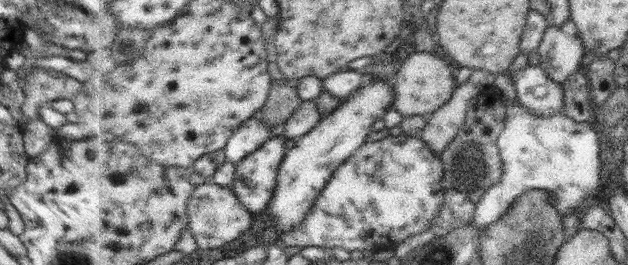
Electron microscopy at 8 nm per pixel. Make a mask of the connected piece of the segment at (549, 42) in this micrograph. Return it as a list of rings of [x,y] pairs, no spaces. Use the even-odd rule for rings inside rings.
[[[550,23],[540,41],[539,66],[550,79],[562,84],[570,74],[579,70],[585,53],[585,46],[578,35],[566,34],[561,28]]]

